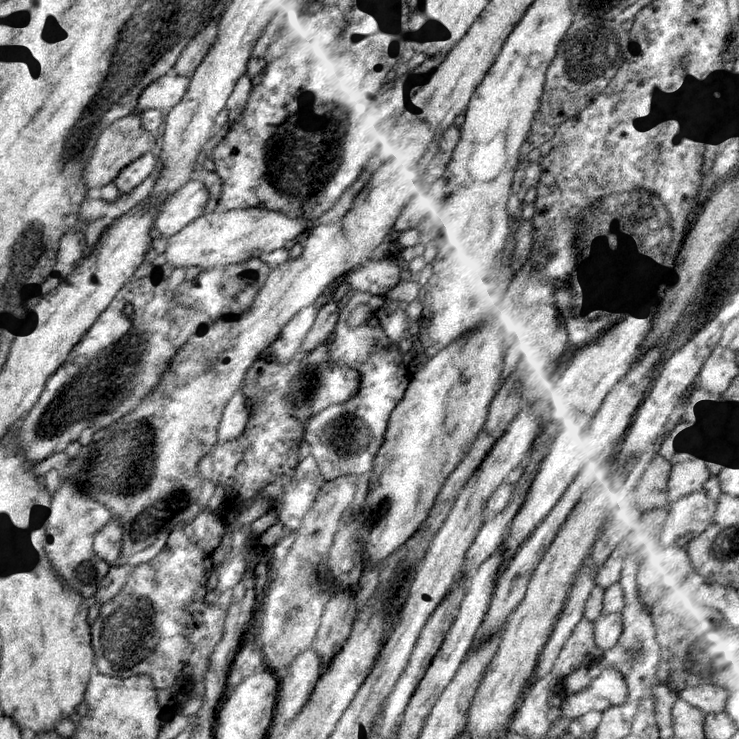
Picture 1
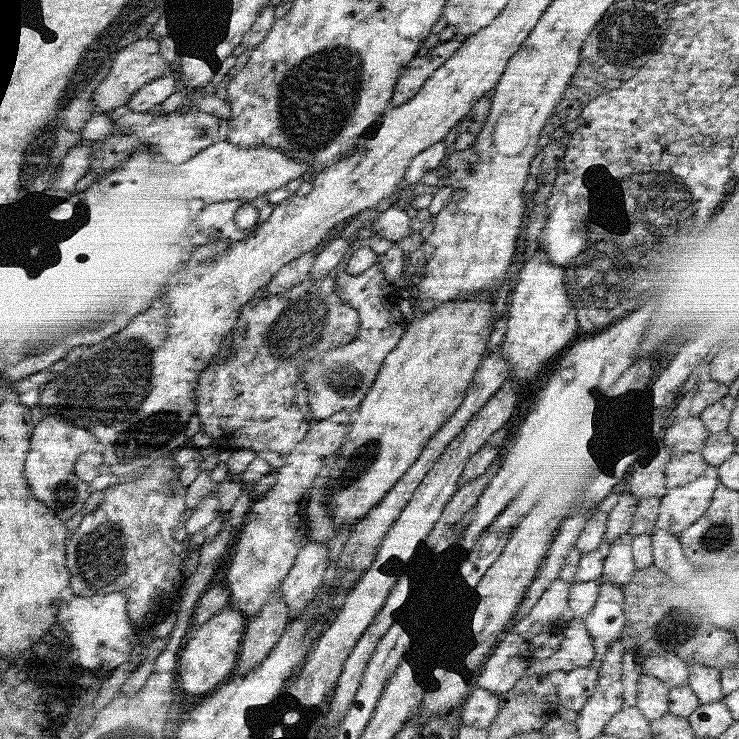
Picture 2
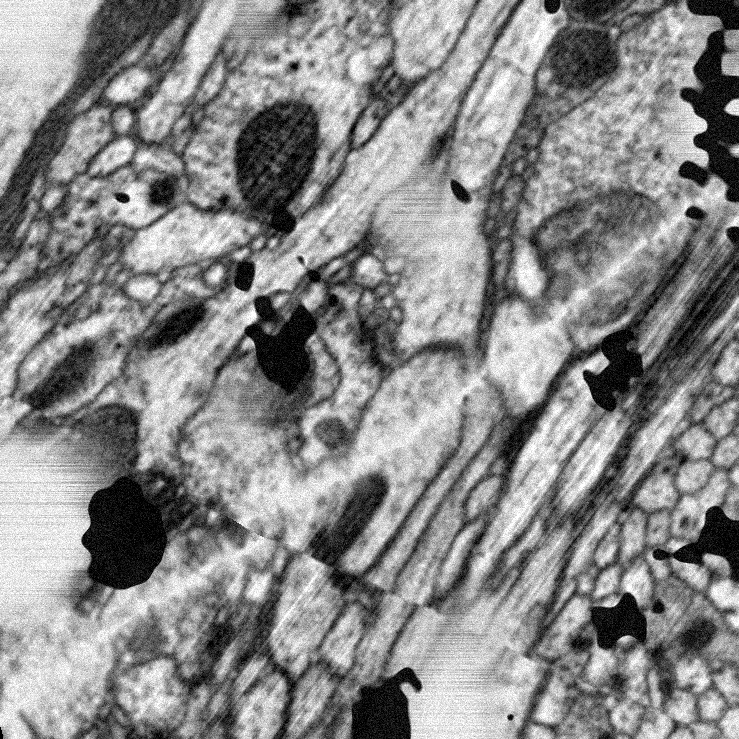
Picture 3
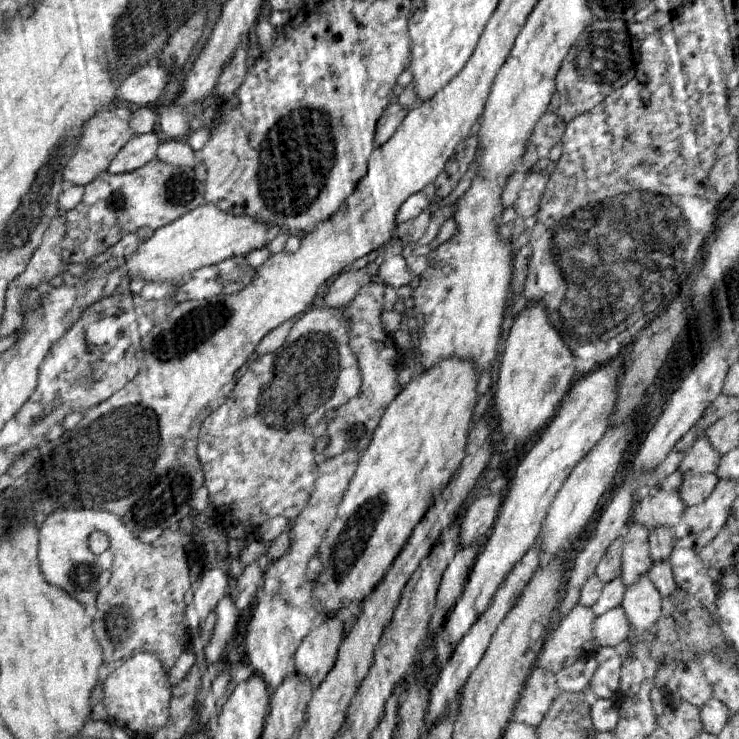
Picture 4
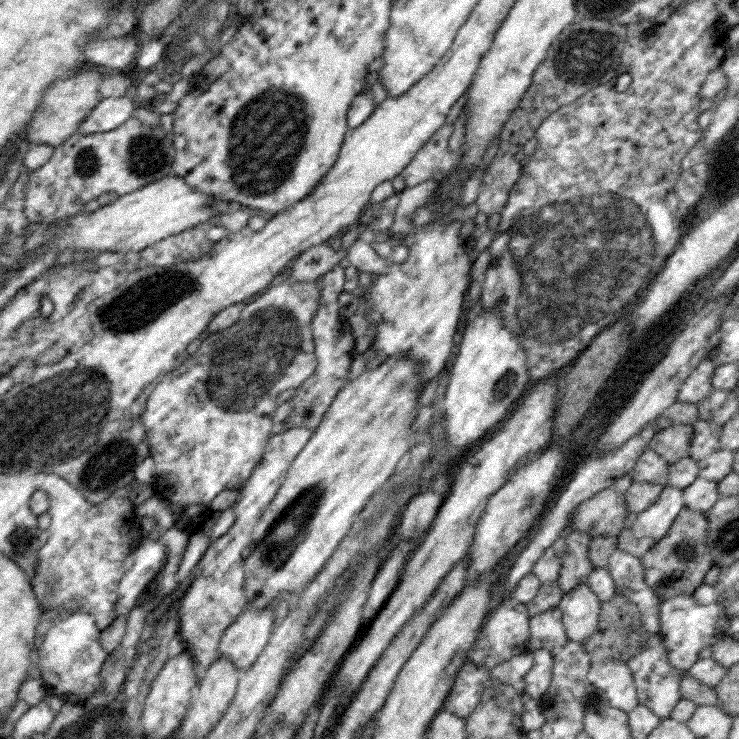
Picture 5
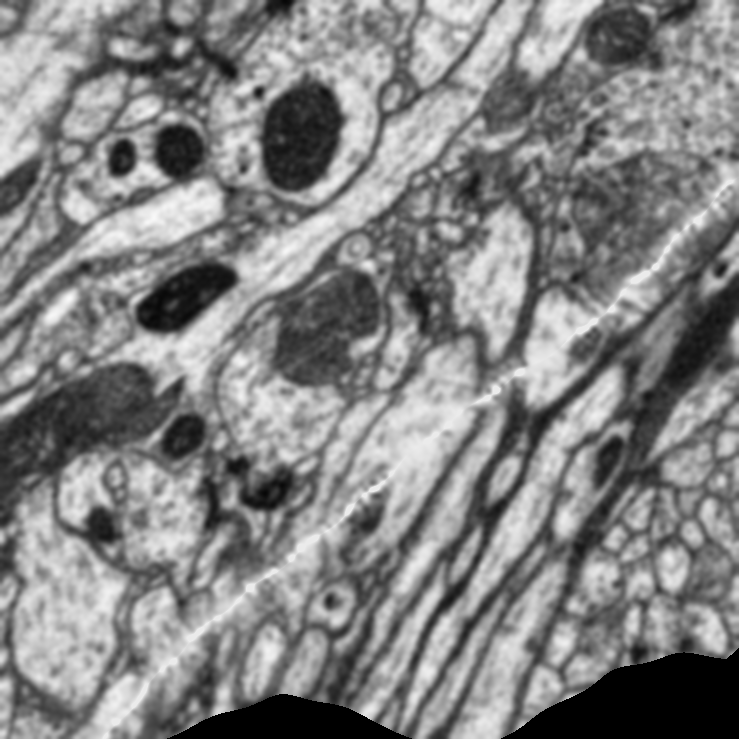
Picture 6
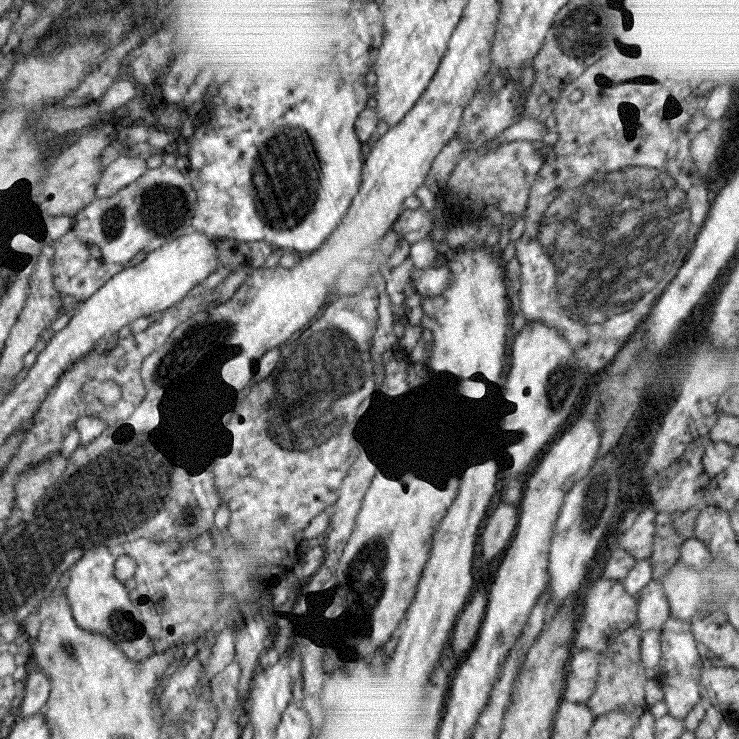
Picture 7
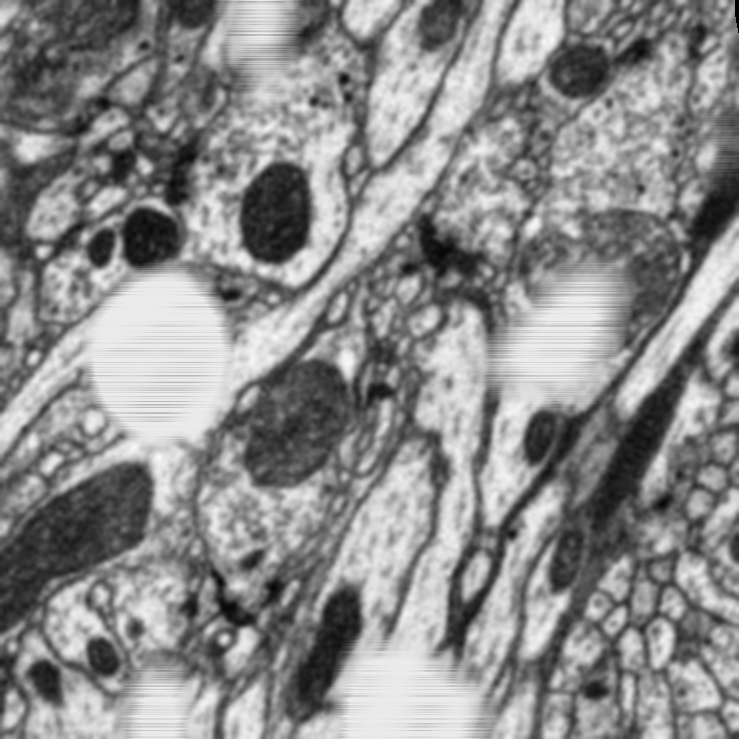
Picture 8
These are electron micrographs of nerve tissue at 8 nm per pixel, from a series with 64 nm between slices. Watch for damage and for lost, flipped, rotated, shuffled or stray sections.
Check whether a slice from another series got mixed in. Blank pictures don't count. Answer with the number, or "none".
none

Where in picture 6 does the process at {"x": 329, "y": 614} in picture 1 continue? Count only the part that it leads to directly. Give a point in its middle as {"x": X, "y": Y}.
{"x": 333, "y": 609}

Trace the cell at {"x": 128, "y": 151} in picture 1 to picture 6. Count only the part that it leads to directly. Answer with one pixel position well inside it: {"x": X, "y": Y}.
{"x": 96, "y": 102}

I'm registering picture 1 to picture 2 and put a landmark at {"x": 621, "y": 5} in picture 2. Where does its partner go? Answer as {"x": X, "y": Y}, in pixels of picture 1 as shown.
{"x": 584, "y": 23}

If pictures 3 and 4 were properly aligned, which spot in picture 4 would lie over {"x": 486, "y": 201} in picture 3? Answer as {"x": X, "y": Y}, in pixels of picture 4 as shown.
{"x": 507, "y": 201}

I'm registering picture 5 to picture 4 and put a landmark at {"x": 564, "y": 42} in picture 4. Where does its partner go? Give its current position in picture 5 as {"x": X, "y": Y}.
{"x": 543, "y": 40}

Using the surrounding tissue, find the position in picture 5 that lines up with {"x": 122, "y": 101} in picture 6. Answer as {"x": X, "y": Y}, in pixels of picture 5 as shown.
{"x": 89, "y": 104}

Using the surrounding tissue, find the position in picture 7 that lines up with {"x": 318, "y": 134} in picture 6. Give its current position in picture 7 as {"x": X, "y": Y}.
{"x": 302, "y": 172}

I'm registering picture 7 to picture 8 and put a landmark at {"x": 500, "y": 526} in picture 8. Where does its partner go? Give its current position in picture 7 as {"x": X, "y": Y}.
{"x": 521, "y": 486}

